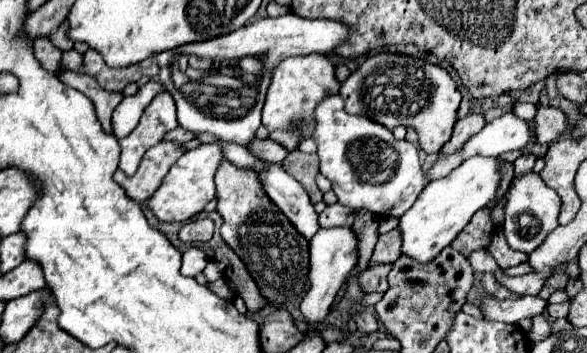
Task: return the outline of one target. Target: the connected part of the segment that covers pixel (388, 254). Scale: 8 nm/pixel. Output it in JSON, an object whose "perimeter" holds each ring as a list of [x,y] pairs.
{"perimeter":[[[391,230],[383,236],[379,236],[373,256],[369,260],[369,266],[379,266],[379,264],[391,264],[399,258],[399,230]]]}

